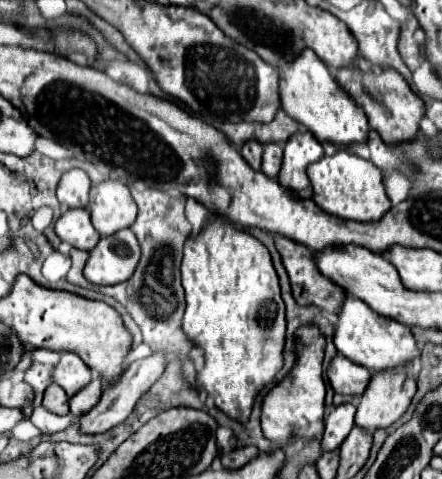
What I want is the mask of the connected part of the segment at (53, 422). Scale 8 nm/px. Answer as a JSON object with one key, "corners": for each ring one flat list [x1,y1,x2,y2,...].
{"corners":[[37,406,31,414,31,422,43,432,43,434,55,434,55,432,61,432,65,430,71,422,73,422,73,416,67,414,67,416,55,416,51,412,45,412,43,406]]}

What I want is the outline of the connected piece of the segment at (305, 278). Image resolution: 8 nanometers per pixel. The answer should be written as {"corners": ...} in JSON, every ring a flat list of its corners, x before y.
{"corners":[[275,236,275,246,287,268,297,304,315,304,325,312,337,314,337,308,341,308,341,300,345,300,347,294,341,286,333,284,333,280,317,272,313,250,283,236]]}

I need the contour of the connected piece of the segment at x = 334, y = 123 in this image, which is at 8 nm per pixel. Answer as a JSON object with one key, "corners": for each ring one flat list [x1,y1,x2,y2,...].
{"corners":[[301,52,293,64,287,68,279,68,279,98,281,108,299,124,303,124,309,132,315,134,319,142,333,142,333,144,351,144,351,142,365,142,369,134,369,124,365,112,353,102,353,98,335,82,333,74,315,52]]}

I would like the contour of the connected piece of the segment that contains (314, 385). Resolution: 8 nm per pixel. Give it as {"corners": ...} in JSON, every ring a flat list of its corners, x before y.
{"corners":[[309,324,309,328,301,328,301,332,297,332,297,366,293,366,291,372,265,394,261,404,261,428,269,440,287,442,291,434,311,440,323,432,323,354,325,336,321,336,313,324]]}

